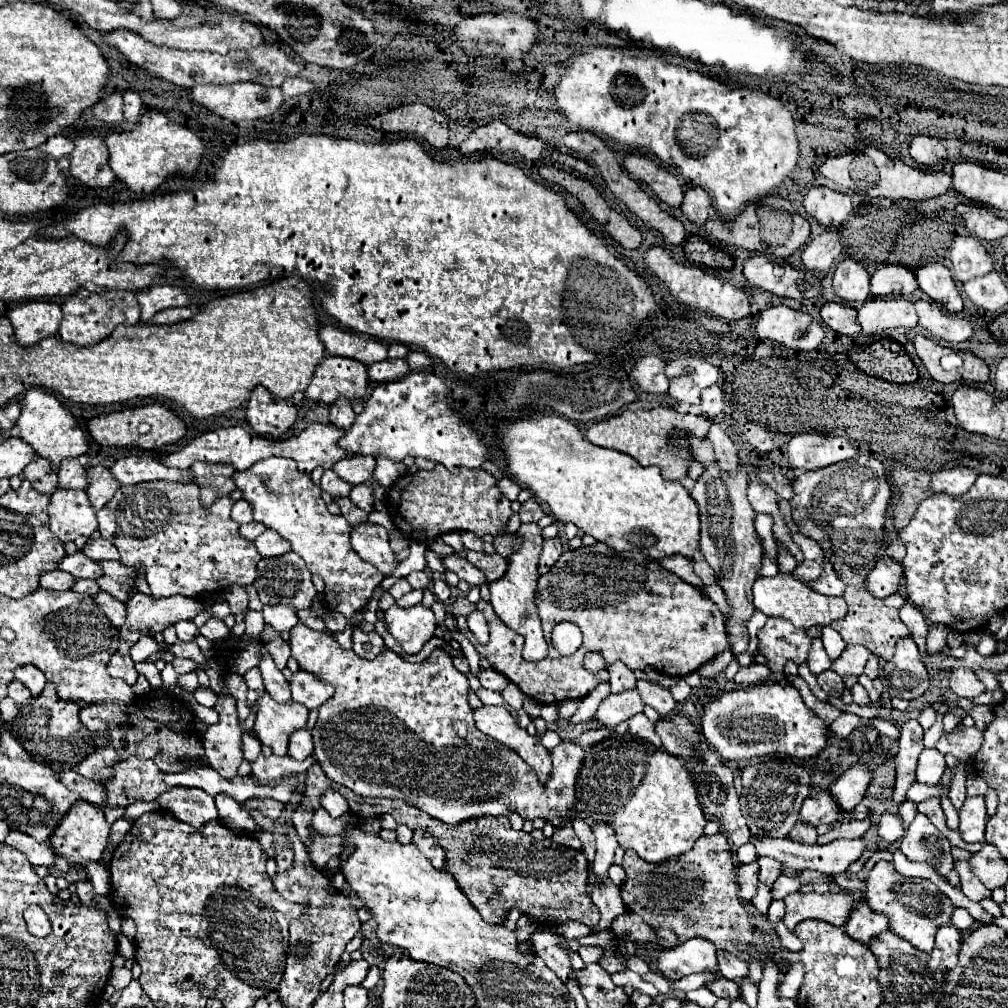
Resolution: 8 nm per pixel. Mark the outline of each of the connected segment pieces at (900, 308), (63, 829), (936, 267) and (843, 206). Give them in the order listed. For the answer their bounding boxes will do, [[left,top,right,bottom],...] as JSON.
[[858,300,918,336],[50,800,110,866],[916,264,962,312],[804,186,852,226]]

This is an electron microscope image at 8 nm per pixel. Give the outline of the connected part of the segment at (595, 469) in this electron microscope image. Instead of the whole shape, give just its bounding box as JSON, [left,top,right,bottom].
[496,416,700,560]

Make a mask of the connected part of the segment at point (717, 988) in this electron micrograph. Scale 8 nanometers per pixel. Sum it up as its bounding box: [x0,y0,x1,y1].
[704,978,740,1000]

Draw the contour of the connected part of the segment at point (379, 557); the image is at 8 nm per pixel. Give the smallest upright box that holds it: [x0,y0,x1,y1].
[350,524,398,576]

